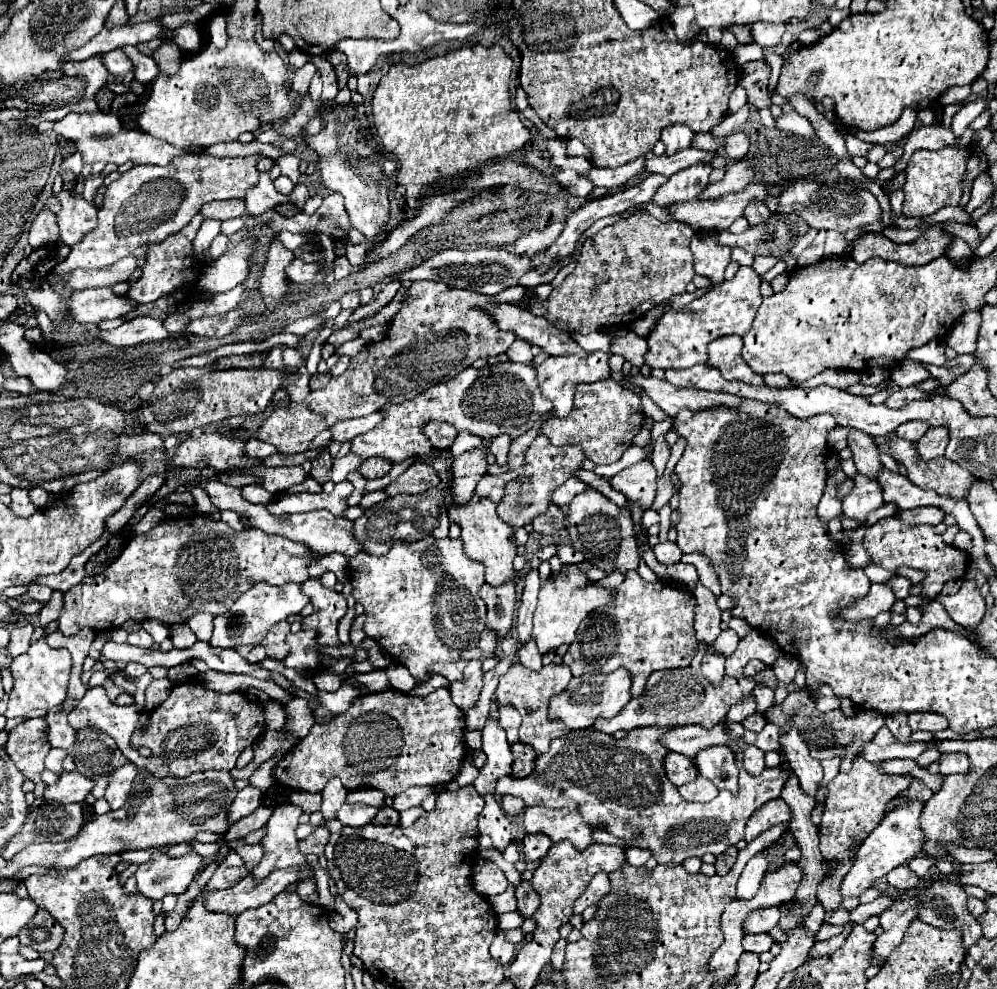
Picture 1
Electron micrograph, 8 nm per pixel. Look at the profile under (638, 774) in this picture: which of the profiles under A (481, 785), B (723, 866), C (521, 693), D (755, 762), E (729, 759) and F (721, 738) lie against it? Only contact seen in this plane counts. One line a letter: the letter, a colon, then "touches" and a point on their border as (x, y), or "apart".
A: touches (497, 781)
B: touches (725, 850)
C: touches (552, 741)
D: touches (748, 771)
E: touches (738, 778)
F: touches (666, 734)

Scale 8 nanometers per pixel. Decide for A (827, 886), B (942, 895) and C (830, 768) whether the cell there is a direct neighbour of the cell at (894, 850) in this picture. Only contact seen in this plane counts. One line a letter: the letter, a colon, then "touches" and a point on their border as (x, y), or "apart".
A: touches (845, 875)
B: apart
C: apart

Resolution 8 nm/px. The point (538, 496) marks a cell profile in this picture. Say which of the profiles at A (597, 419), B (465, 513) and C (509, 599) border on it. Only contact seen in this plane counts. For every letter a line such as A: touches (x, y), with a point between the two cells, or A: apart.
A: touches (564, 444)
B: touches (501, 518)
C: apart

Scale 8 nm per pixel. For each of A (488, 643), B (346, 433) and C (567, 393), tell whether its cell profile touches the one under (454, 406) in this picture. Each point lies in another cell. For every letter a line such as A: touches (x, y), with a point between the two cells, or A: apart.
A: apart
B: touches (370, 428)
C: touches (541, 391)

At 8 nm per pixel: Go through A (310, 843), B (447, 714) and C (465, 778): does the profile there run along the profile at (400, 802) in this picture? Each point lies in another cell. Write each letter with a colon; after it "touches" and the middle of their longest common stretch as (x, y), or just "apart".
A: apart
B: touches (412, 786)
C: apart

